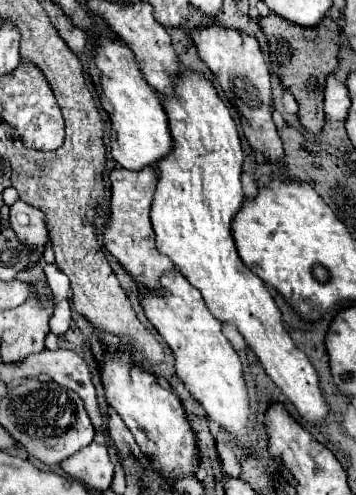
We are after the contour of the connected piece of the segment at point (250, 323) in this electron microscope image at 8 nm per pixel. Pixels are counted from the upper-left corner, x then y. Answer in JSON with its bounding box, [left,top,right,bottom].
[152,68,328,426]

